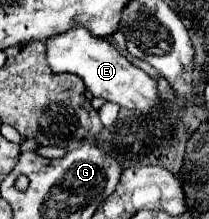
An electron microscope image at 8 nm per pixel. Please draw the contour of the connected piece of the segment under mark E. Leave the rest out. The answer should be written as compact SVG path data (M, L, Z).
M74 26L66 34L50 38L46 44L46 62L54 74L76 74L84 80L86 88L94 96L102 96L108 102L116 102L124 108L134 110L150 110L158 102L158 90L154 78L150 78L144 70L136 68L130 60L126 60L106 38L98 38L86 30L86 26Z

